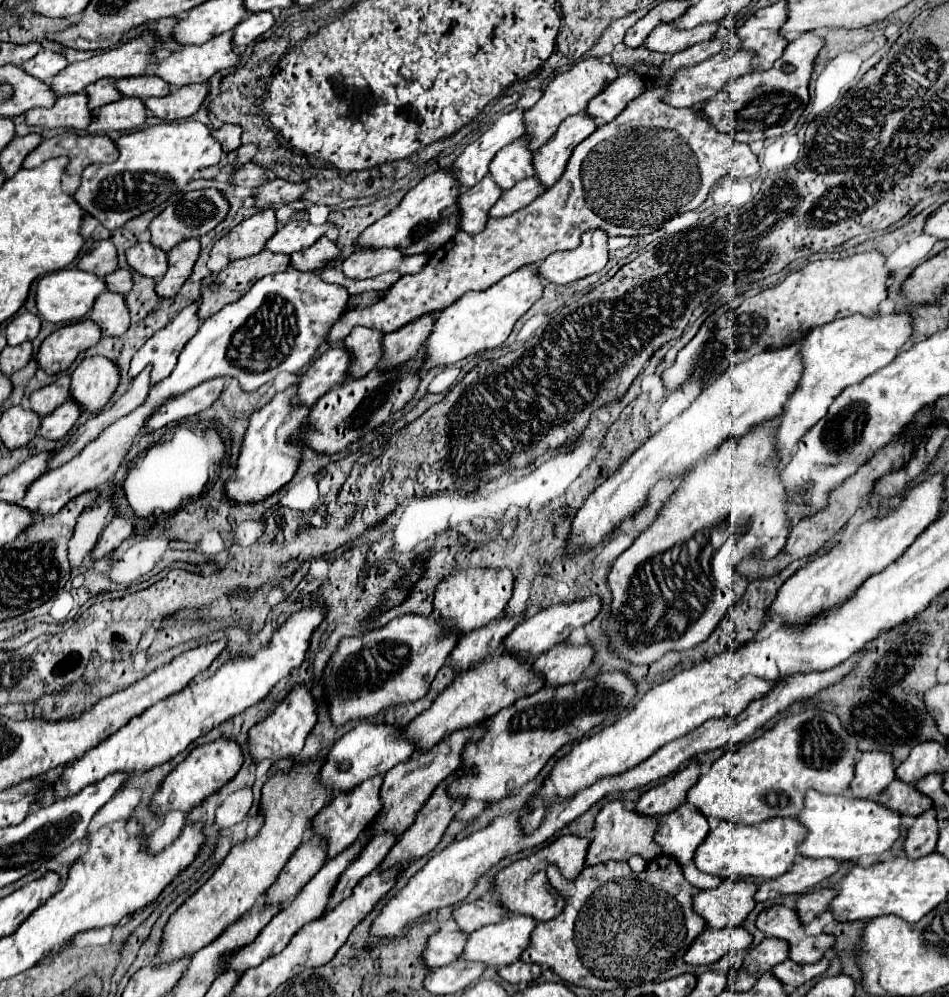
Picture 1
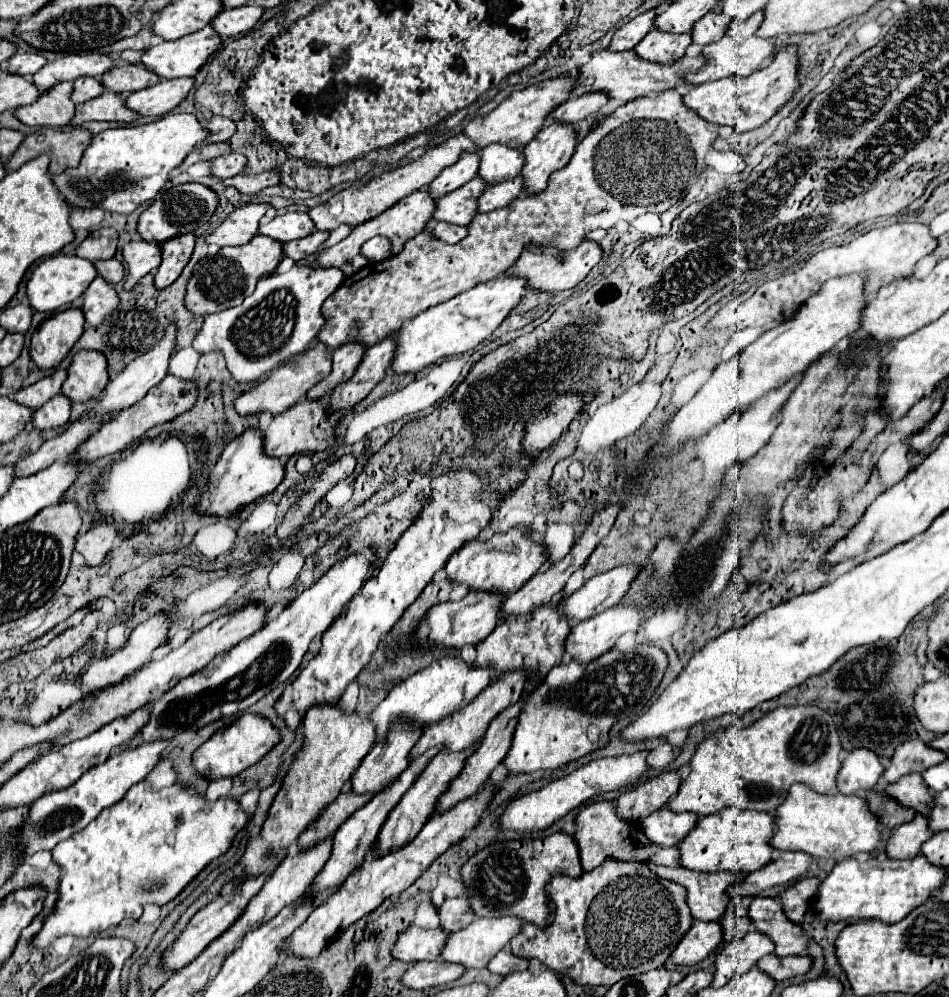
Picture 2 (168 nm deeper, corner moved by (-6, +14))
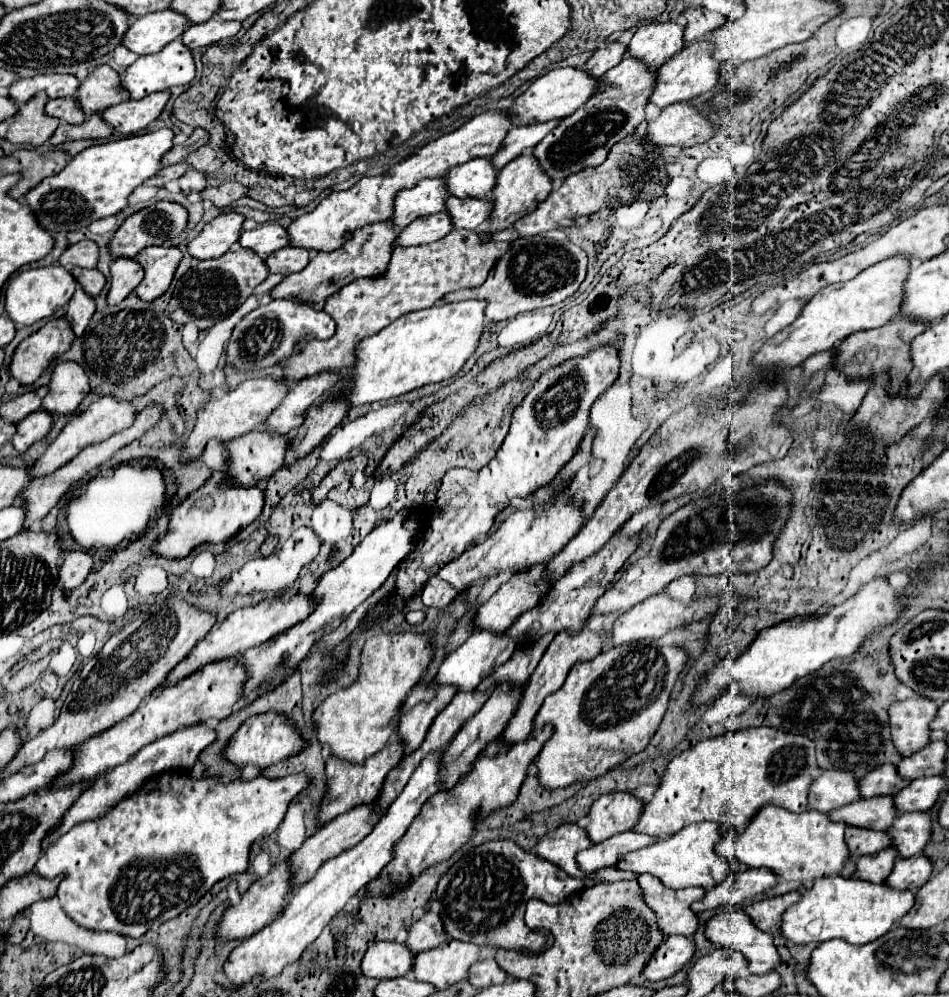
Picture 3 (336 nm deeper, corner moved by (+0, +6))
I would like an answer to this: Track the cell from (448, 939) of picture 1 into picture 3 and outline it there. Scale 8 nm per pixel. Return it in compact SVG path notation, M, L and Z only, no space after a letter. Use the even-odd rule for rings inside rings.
M375 942L363 956L363 974L369 978L407 976L413 968L413 952L399 942Z

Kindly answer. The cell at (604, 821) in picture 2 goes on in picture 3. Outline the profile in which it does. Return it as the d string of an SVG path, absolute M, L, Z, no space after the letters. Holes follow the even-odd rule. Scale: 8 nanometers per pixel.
M561 824L555 832L547 834L543 840L539 840L539 844L533 848L533 852L545 860L557 864L569 876L589 880L591 874L581 872L581 868L577 868L575 856L579 850L585 850L593 844L595 842L589 840L589 834L585 832L585 828L581 828L577 824Z

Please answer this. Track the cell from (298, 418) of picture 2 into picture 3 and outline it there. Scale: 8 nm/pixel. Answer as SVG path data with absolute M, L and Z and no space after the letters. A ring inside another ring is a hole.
M257 430L229 442L229 470L235 484L253 486L269 478L285 464L289 436L273 436L273 432Z

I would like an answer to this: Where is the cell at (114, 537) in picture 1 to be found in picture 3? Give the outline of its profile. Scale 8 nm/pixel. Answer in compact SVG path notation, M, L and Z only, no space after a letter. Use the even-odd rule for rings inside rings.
M71 550L61 562L59 578L65 590L75 590L79 584L85 582L87 574L93 566L93 552L91 550Z

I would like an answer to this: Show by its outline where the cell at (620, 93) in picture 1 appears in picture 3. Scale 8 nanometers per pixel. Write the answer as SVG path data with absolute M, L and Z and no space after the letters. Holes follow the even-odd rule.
M561 118L559 120L549 120L549 122L539 122L539 124L527 124L527 126L513 128L507 134L507 138L503 140L499 152L491 158L495 168L501 170L507 162L517 158L521 152L533 150L549 134L549 130L557 128L559 122L561 122Z

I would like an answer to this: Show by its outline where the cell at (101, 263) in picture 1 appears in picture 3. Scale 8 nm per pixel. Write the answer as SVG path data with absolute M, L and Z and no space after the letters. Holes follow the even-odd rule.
M81 240L69 246L59 258L59 264L67 268L73 268L73 266L97 268L97 262L99 262L99 246L93 240Z

